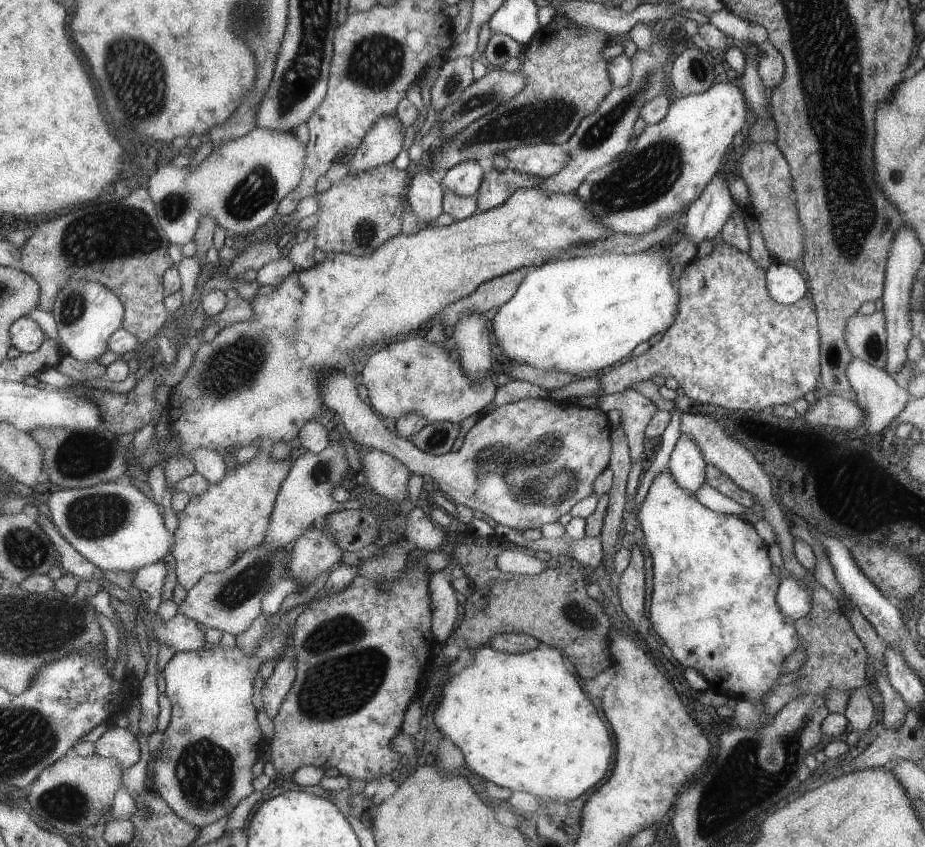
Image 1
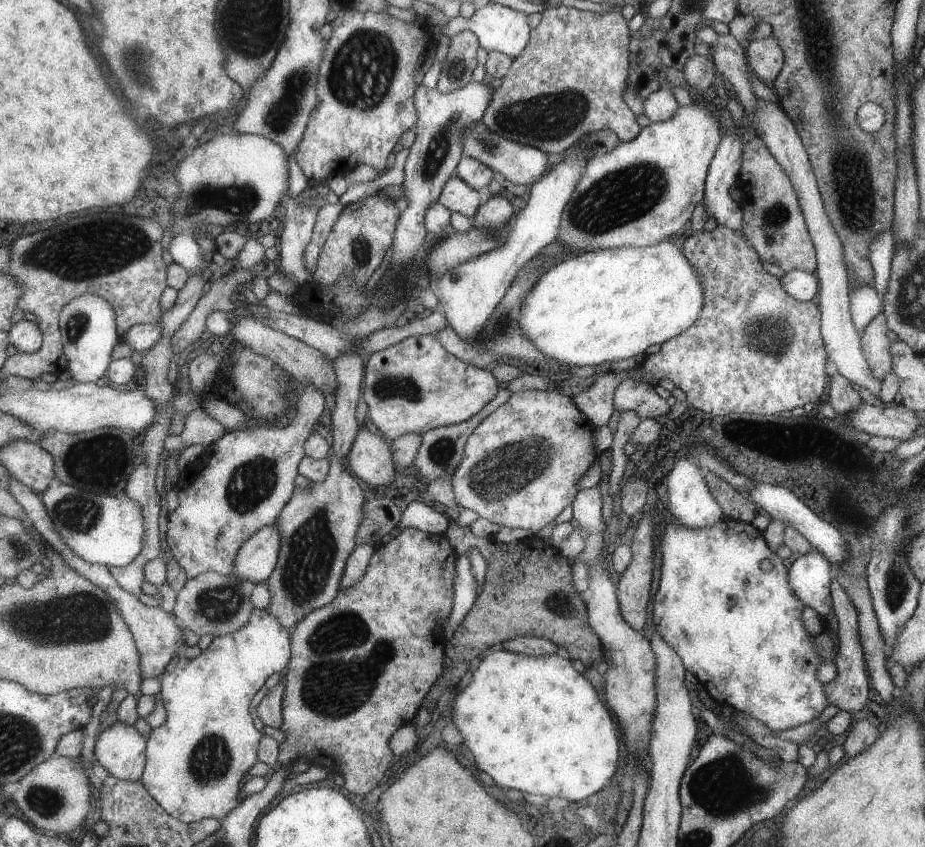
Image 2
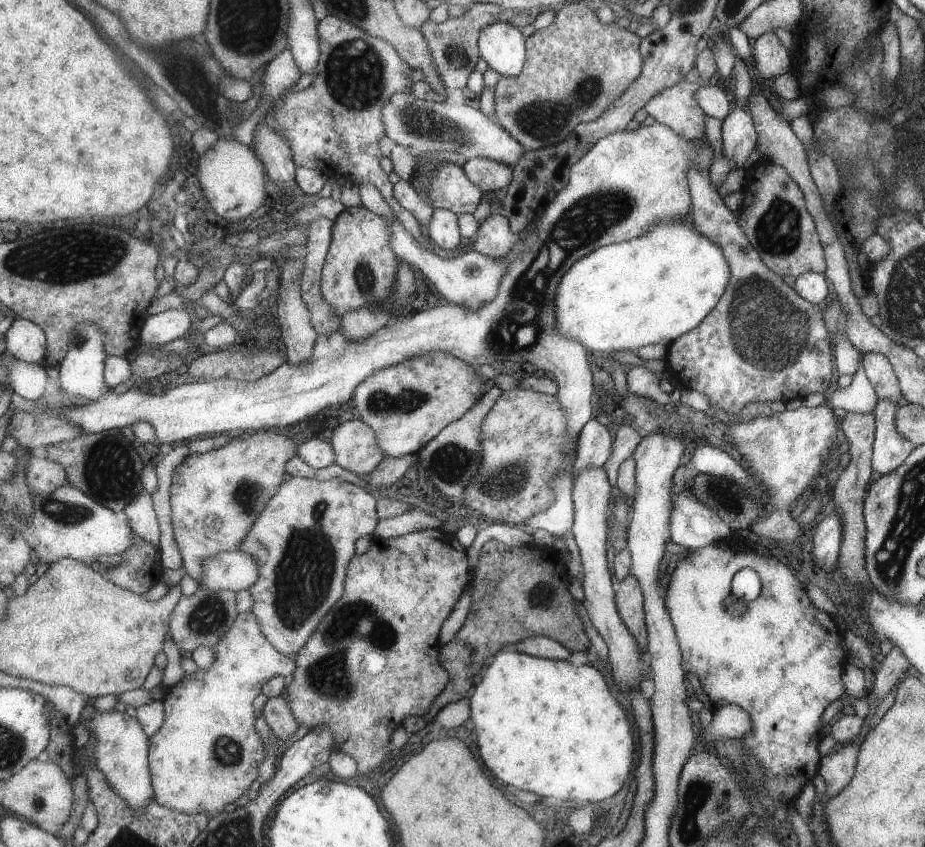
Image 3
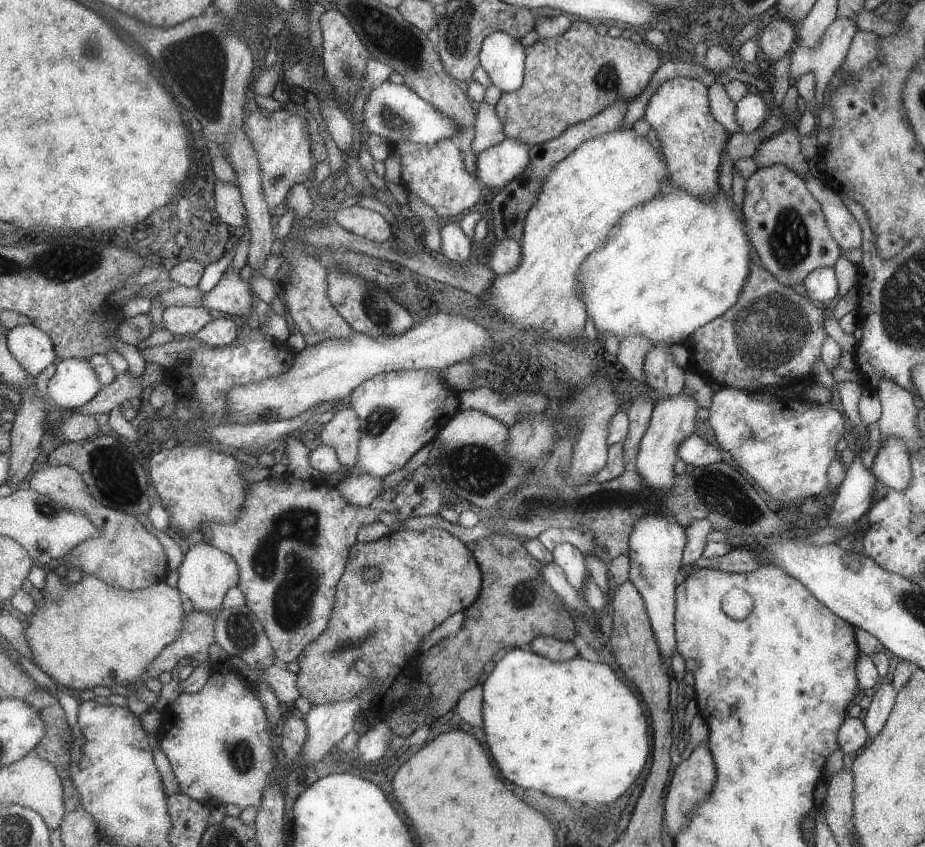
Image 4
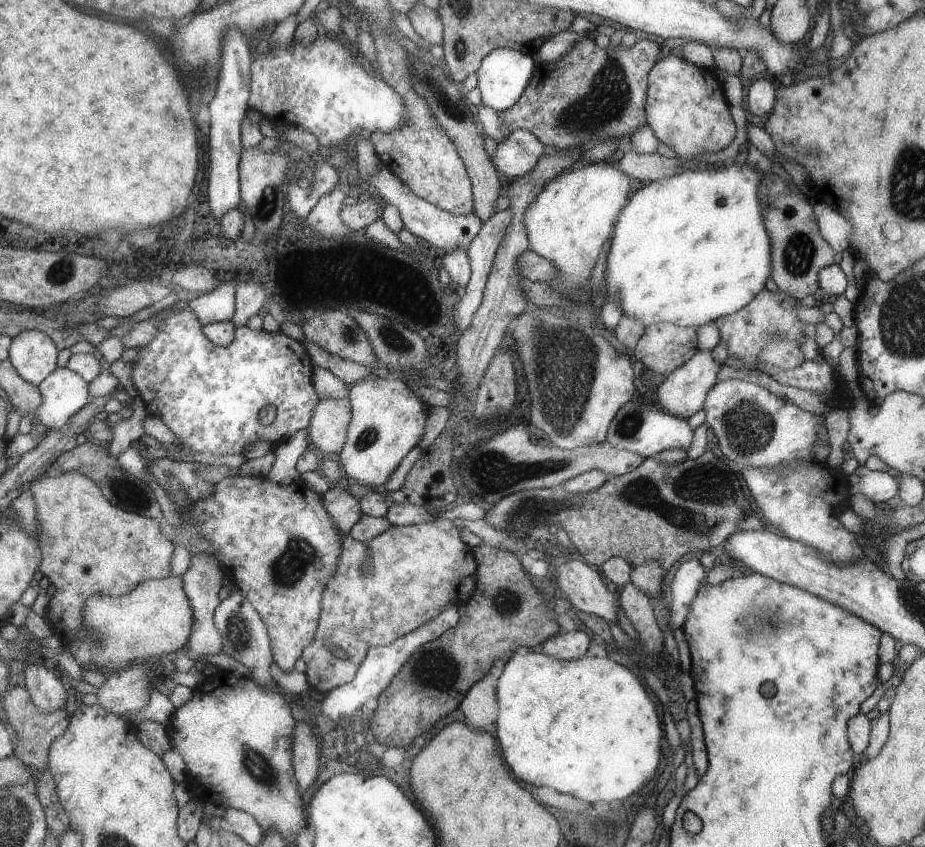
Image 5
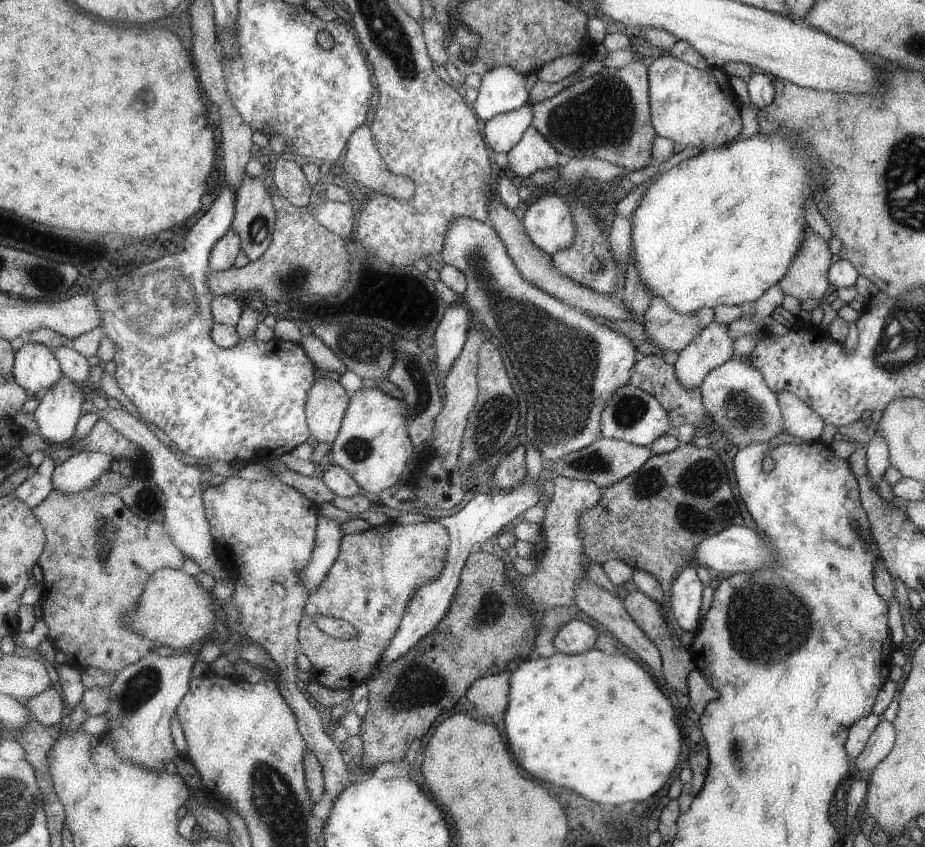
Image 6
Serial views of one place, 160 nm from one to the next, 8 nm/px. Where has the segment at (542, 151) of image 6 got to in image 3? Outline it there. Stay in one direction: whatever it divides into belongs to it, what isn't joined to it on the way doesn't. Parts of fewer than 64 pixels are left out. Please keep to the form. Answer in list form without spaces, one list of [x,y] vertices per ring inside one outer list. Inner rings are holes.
[[[483,157],[466,159],[462,166],[467,178],[482,192],[495,192],[510,184],[513,178],[513,168],[503,163]]]

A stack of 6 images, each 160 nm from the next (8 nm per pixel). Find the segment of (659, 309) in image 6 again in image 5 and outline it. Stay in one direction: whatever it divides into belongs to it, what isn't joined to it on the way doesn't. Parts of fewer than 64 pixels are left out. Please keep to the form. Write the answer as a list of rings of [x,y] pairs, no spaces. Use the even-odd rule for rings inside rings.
[[[668,322],[650,324],[644,328],[641,338],[633,347],[633,357],[635,357],[635,360],[639,360],[647,371],[665,378],[695,354],[697,349],[696,328],[678,327]]]

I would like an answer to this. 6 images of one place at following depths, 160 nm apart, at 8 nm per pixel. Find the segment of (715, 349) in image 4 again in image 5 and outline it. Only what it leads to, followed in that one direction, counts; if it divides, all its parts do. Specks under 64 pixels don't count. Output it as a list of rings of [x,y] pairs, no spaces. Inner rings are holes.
[[[763,287],[741,309],[714,320],[719,333],[718,343],[725,344],[729,356],[741,360],[743,369],[769,365],[785,371],[801,365],[805,358],[800,351],[800,344],[810,331],[808,325],[797,318],[797,303],[798,300],[784,292]]]

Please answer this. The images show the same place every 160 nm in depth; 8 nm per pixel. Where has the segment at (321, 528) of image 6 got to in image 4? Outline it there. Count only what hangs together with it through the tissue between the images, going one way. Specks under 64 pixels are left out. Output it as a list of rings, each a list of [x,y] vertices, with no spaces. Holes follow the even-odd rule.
[[[361,472],[345,477],[336,485],[336,489],[348,503],[364,507],[380,494],[381,479]]]

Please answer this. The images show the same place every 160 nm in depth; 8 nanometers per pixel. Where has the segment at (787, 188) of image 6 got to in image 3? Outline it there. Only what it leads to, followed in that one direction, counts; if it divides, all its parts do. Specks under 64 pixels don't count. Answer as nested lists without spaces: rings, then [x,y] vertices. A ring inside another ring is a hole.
[[[675,218],[669,223],[659,221],[640,237],[600,246],[598,249],[592,250],[585,256],[578,258],[566,270],[557,284],[554,302],[555,322],[557,322],[558,333],[568,339],[574,339],[575,342],[581,343],[589,352],[599,358],[599,356],[603,357],[604,354],[613,351],[635,352],[639,347],[645,345],[663,345],[667,348],[670,342],[677,340],[683,333],[695,328],[705,318],[706,314],[711,312],[714,306],[718,304],[719,297],[722,296],[727,284],[729,284],[730,268],[729,262],[723,256],[721,247],[714,240],[708,239],[706,235],[701,234],[699,230],[695,230],[693,224],[681,224],[681,219]]]

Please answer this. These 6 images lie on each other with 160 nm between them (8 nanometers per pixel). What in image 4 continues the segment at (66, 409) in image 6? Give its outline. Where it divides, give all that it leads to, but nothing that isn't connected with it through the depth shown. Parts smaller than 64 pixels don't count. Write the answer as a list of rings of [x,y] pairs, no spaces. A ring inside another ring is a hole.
[[[71,357],[56,365],[47,390],[55,404],[75,410],[93,400],[104,386],[89,359]]]

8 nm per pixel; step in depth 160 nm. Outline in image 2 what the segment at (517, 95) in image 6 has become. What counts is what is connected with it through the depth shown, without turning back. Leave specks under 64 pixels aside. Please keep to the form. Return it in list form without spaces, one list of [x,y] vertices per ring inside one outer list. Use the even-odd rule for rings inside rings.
[[[487,2],[477,5],[469,20],[461,24],[459,30],[471,31],[477,38],[479,47],[487,51],[497,51],[506,54],[511,60],[525,48],[530,36],[530,23],[523,11],[513,10],[495,3]]]

